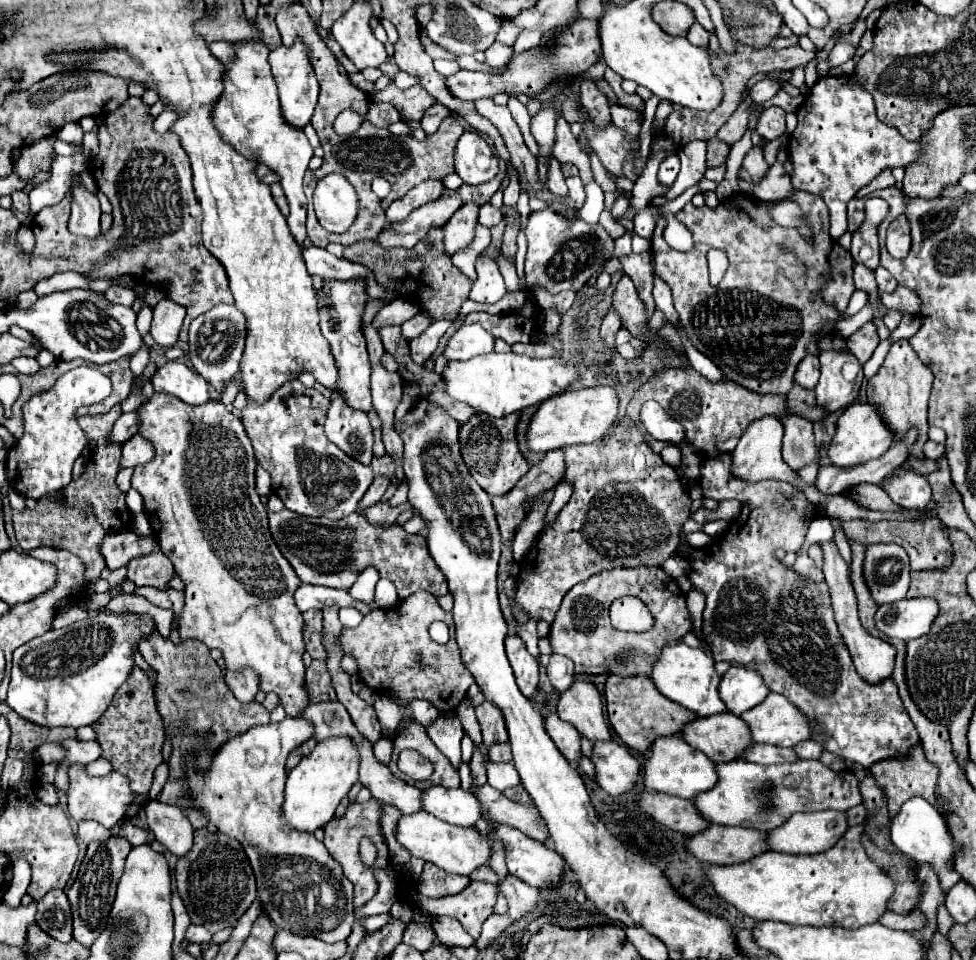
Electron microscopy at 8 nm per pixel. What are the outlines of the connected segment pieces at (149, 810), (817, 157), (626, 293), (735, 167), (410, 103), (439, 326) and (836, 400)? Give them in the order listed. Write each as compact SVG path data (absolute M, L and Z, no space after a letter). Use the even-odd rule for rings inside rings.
M153 800L147 802L143 810L147 814L149 830L157 836L157 840L175 856L185 856L185 852L193 846L193 826L181 808Z
M855 74L849 76L821 76L815 86L809 90L805 102L797 110L799 124L795 132L789 136L789 158L793 162L793 174L791 182L797 190L821 196L829 208L831 216L831 238L839 240L847 232L847 202L873 178L877 178L883 170L893 168L907 168L909 164L917 162L923 154L921 142L909 142L905 140L897 128L891 128L883 124L875 114L875 102L873 96L861 86L859 78Z
M623 276L617 282L613 290L611 308L621 316L621 326L627 328L633 336L639 336L647 330L645 306L639 300L637 290L633 288L633 280L629 280L629 276Z
M748 129L744 136L731 147L726 161L725 179L737 180L737 174L742 165L742 161L751 147L751 131Z
M389 84L385 90L379 90L373 100L393 104L399 114L405 114L411 120L421 120L423 112L435 102L435 98L421 84L415 84L409 90L399 90L395 84Z
M437 320L437 322L433 322L421 336L417 336L415 340L411 340L409 346L411 346L411 358L413 358L413 362L423 364L423 362L435 352L437 344L439 344L439 338L441 338L451 326L453 326L453 322L449 322L449 320Z
M821 352L821 378L815 386L817 406L833 410L845 410L851 406L863 384L863 368L851 352ZM857 364L855 376L845 376L845 366Z

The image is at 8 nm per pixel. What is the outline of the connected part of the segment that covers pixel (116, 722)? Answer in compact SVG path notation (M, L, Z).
M135 668L129 680L117 690L113 702L93 724L97 732L97 742L103 748L103 758L107 758L113 764L113 770L125 774L131 780L131 788L137 794L147 796L153 780L155 768L163 762L163 722L155 706L155 696L153 696L153 686L155 680L143 672L141 668Z

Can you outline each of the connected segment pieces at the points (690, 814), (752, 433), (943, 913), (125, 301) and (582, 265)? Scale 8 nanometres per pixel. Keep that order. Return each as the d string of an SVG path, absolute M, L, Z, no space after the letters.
M643 792L639 806L645 814L649 814L659 824L673 828L675 832L689 834L703 832L703 828L709 828L709 820L701 816L701 812L695 808L693 800L681 800L677 796L665 796L665 794L651 794Z
M765 416L755 424L751 424L743 434L743 438L739 440L737 448L731 452L731 474L749 482L773 478L773 480L785 480L795 486L797 474L781 458L781 438L783 438L783 424L773 416Z
M943 903L937 911L937 929L942 934L947 935L953 924L954 920Z
M111 286L105 292L105 298L115 302L115 304L123 304L123 306L131 306L135 300L135 292L131 288L123 288L123 286Z
M553 208L531 212L525 228L529 238L529 250L525 260L525 276L529 284L543 284L551 294L563 290L579 292L591 278L605 270L605 264L613 258L613 238L601 224L587 224L577 220L565 220Z

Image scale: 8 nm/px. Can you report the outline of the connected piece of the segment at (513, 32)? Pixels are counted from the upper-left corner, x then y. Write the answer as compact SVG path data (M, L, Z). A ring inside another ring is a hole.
M503 22L503 26L501 26L501 30L499 30L499 36L497 36L497 40L499 42L503 42L503 44L507 44L507 46L513 46L515 44L515 40L517 40L517 36L519 36L519 28L515 28L515 24L513 22Z

